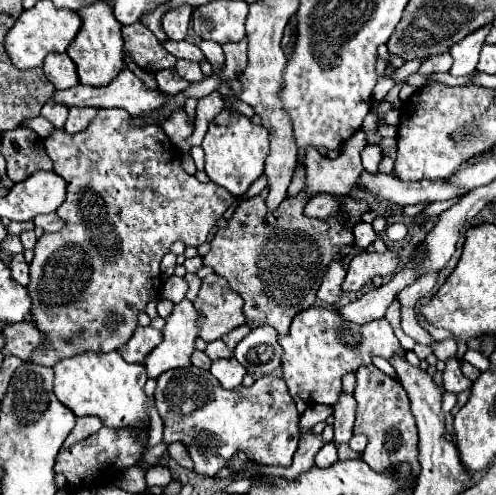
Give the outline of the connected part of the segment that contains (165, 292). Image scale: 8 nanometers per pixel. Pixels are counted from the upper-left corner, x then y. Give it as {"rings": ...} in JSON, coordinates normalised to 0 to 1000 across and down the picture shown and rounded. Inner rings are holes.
{"rings":[[[359,556],[339,560],[327,576],[327,600],[343,604],[347,612],[363,612],[375,600],[375,588],[379,588],[379,572],[371,560],[359,560]]]}

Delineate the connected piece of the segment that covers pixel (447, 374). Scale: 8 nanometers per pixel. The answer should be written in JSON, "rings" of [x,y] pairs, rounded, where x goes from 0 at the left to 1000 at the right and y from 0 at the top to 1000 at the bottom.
{"rings":[[[915,721],[899,725],[899,745],[891,749],[891,770],[895,770],[895,786],[899,790],[915,790],[915,794],[927,794],[927,790],[940,790],[940,786],[952,782],[952,770],[944,770],[931,758],[927,733]]]}

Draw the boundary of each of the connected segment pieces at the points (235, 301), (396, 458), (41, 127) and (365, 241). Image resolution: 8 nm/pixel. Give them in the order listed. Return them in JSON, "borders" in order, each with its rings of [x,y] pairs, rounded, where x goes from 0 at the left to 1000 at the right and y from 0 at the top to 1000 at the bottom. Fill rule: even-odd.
{"borders":[[[[419,556],[407,564],[391,620],[407,632],[399,653],[403,681],[419,693],[496,653],[488,632],[488,600],[468,588],[460,568],[444,556]]],[[[734,737],[718,749],[714,806],[722,810],[714,875],[742,883],[742,899],[734,907],[730,927],[762,956],[782,952],[786,943],[798,943],[810,931],[823,931],[831,947],[843,952],[847,947],[843,875],[839,875],[839,851],[835,838],[827,834],[827,810],[819,802],[815,782],[798,766],[758,745],[754,737]]],[[[77,232],[77,236],[69,236],[69,240],[48,240],[48,248],[44,248],[48,257],[56,257],[56,261],[65,261],[65,265],[73,265],[85,281],[89,277],[97,277],[101,269],[105,269],[105,248],[101,244],[93,244],[85,232]]],[[[726,446],[726,451],[714,455],[714,479],[718,479],[718,499],[722,503],[738,503],[758,483],[758,471],[754,471],[746,451]]]]}

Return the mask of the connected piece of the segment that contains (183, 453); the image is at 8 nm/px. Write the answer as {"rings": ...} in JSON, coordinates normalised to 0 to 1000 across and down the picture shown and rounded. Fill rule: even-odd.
{"rings":[[[347,895],[347,899],[339,903],[339,915],[343,915],[343,923],[355,927],[367,943],[387,943],[387,927],[383,927],[379,907],[371,903],[371,895]]]}

